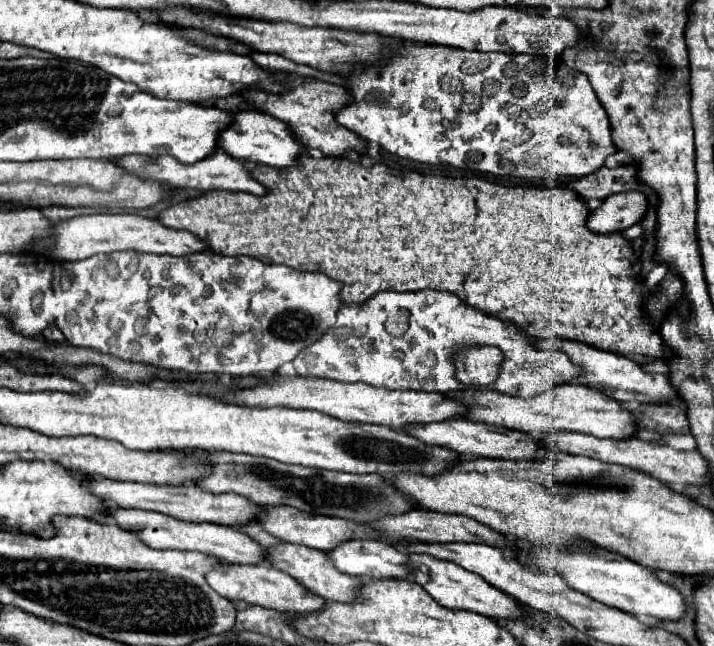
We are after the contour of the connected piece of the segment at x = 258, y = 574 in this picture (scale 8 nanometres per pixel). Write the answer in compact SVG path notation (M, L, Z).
M222 564L220 568L214 568L212 572L208 572L206 580L224 598L242 600L246 604L270 608L270 610L276 610L276 612L282 612L282 614L290 614L290 616L320 612L322 606L326 606L326 600L324 598L320 598L318 594L306 590L290 574L284 574L282 570L276 570L274 566L266 566L266 564L256 564L256 566Z

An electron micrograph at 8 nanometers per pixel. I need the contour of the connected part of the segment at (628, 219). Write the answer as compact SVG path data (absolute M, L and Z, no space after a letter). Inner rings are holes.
M628 190L608 196L598 208L588 216L588 230L598 234L622 232L638 224L648 210L648 198L638 190Z

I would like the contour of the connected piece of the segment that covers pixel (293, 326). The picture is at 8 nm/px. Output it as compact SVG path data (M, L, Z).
M114 252L114 254L98 254L90 256L86 260L76 262L54 262L52 270L52 288L54 292L62 292L64 298L68 298L68 310L64 316L56 318L56 328L64 334L66 342L80 348L94 348L98 352L112 354L116 358L128 360L128 362L144 362L166 370L178 370L184 374L232 374L232 376L270 376L274 374L282 364L292 362L300 350L308 348L310 344L318 342L330 326L336 322L338 310L344 306L340 298L342 282L328 278L322 272L302 272L294 270L290 266L274 266L274 264L262 264L256 258L248 256L222 256L214 252L206 254L190 254L190 256L156 256L156 254L142 254L142 252Z

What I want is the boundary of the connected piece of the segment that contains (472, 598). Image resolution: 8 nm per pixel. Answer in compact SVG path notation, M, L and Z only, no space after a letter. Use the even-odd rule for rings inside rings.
M410 554L410 566L414 566L414 578L412 582L420 584L438 604L450 608L450 610L470 610L478 612L482 616L494 618L494 620L520 620L526 618L526 612L522 610L522 604L516 602L512 596L504 594L502 590L490 586L486 580L482 580L478 574L472 574L458 564L442 562L436 558L430 558L426 554Z

